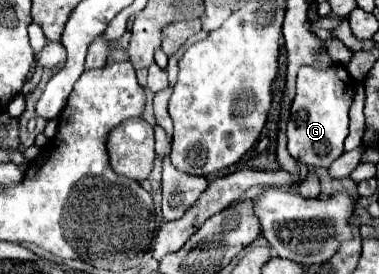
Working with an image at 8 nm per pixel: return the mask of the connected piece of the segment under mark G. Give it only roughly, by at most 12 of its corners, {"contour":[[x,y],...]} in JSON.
{"contour":[[299,69],[287,149],[309,167],[343,153],[355,89]]}

